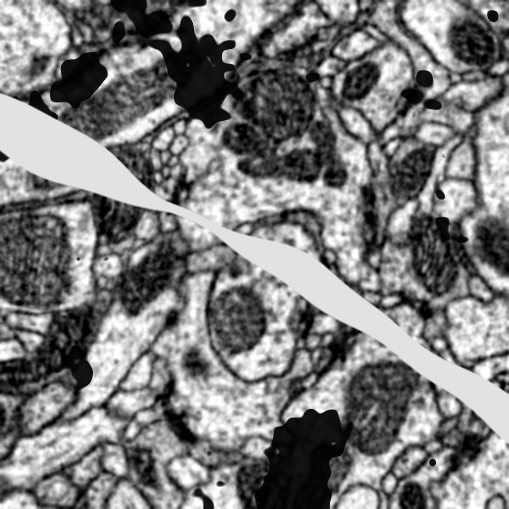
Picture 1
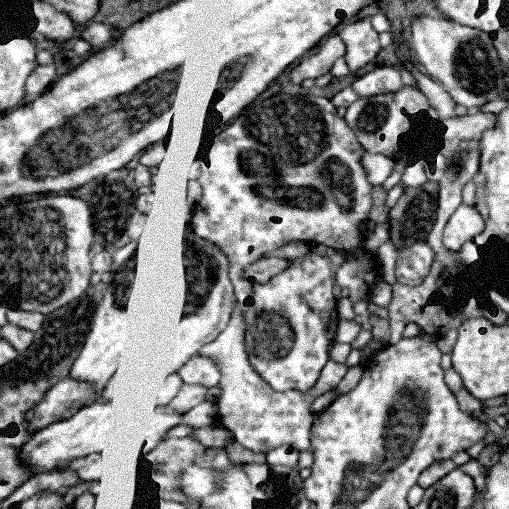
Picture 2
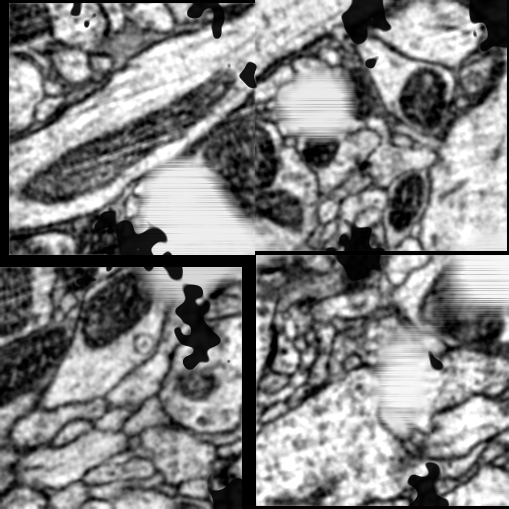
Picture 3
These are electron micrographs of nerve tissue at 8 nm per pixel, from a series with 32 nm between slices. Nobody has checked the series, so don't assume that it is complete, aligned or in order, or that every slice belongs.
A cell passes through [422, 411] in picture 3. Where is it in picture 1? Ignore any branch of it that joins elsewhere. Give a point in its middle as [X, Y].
[475, 331]

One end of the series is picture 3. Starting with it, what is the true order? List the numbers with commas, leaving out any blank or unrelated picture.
3, 2, 1

